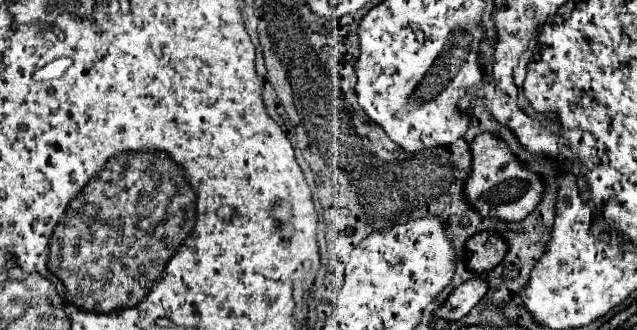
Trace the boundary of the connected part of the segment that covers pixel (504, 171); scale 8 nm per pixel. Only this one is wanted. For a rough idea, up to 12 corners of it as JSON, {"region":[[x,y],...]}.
{"region":[[471,142],[463,198],[479,216],[521,222],[543,182],[505,142]]}

